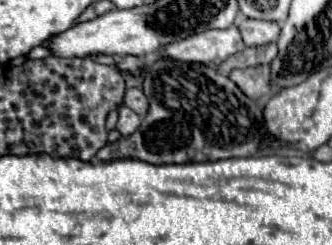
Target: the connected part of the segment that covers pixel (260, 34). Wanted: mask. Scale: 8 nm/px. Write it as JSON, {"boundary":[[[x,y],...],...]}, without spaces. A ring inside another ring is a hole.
{"boundary":[[[243,18],[241,22],[237,22],[237,28],[243,36],[245,46],[263,46],[279,38],[279,26],[275,22]]]}

